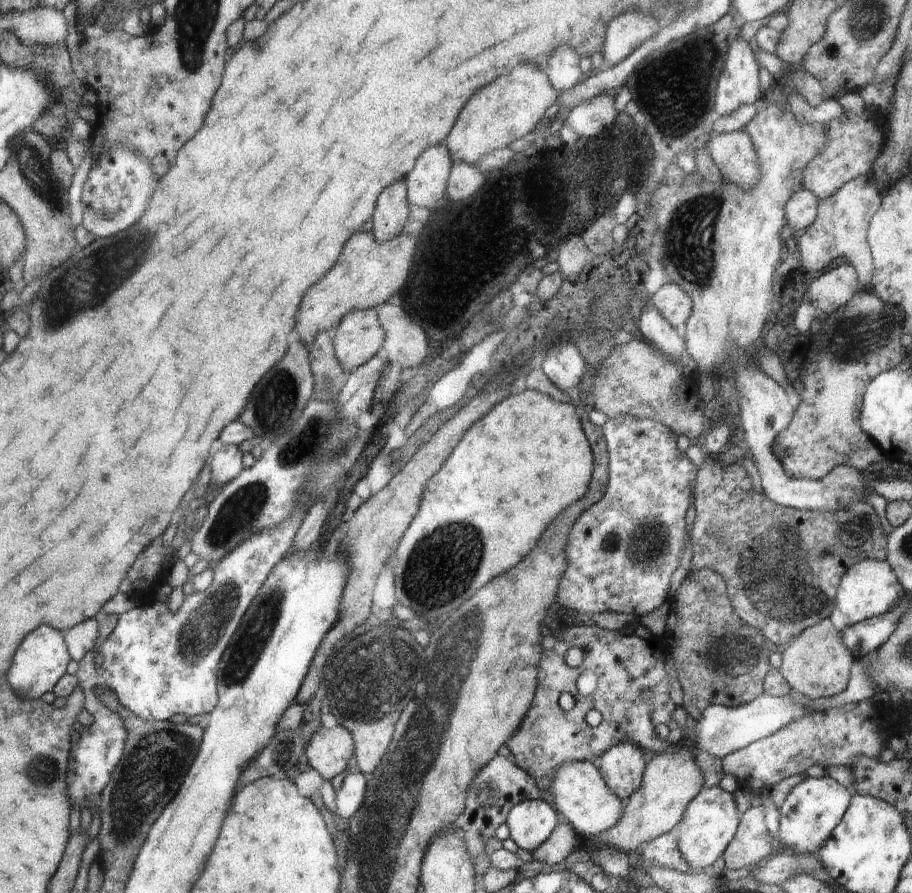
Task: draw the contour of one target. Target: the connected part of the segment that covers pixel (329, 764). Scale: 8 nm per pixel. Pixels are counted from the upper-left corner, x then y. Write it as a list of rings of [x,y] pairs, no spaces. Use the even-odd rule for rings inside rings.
[[[338,724],[334,728],[321,727],[308,743],[305,756],[308,763],[326,781],[346,770],[354,754],[354,739],[347,728]]]

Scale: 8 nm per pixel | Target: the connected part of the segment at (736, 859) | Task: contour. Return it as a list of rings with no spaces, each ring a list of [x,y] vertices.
[[[764,807],[748,808],[740,818],[739,833],[724,852],[721,868],[754,866],[772,854],[772,838],[764,826]]]

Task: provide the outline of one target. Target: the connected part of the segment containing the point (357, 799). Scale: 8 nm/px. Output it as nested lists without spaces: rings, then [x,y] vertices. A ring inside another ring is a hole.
[[[362,773],[346,775],[342,787],[335,792],[335,805],[342,818],[352,818],[364,803],[367,794],[367,777]]]

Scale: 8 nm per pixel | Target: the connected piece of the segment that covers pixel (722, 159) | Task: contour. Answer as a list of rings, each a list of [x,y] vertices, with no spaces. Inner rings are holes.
[[[713,130],[706,138],[705,148],[709,148],[709,154],[727,181],[749,191],[760,180],[759,158],[745,130],[720,134]]]

